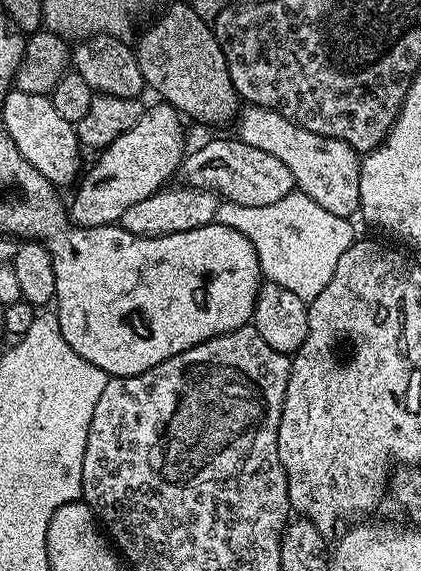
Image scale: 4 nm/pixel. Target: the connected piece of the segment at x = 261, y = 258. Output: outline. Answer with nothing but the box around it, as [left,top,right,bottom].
[216,191,356,303]

